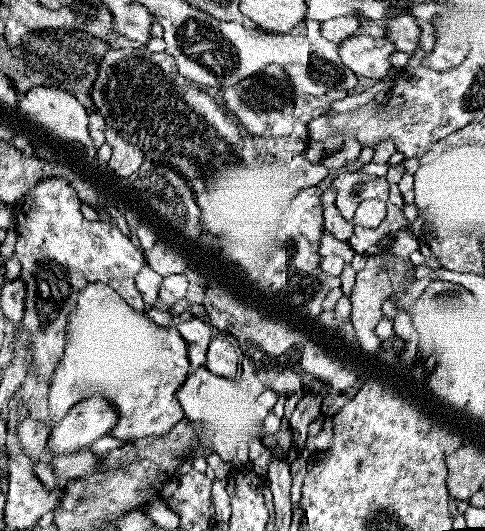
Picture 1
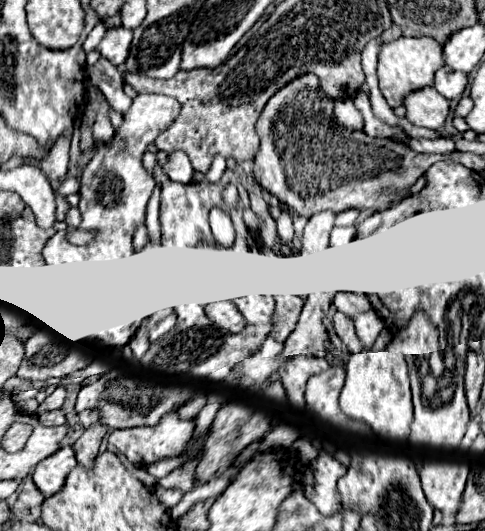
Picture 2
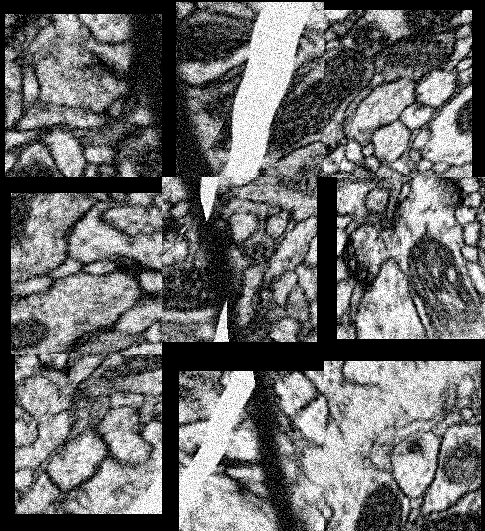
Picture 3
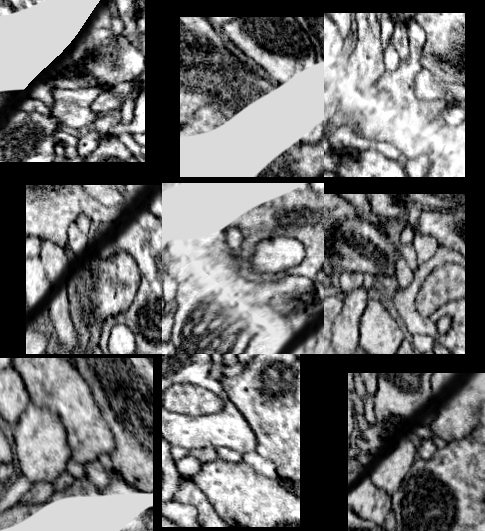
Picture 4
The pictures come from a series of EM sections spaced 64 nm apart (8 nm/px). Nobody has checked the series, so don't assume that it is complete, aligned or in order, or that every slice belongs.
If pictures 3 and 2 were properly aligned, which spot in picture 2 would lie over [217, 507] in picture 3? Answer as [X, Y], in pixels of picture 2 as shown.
[129, 502]

